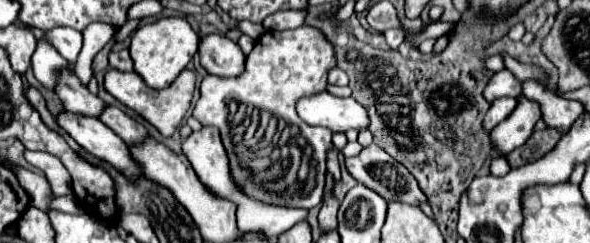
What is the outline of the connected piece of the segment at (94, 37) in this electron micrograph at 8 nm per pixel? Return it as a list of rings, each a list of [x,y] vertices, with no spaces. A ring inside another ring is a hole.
[[[90,23],[82,31],[84,47],[82,47],[82,51],[80,51],[78,59],[76,59],[76,75],[80,77],[82,85],[86,85],[90,81],[90,77],[92,77],[90,63],[92,63],[94,55],[112,39],[114,31],[116,29],[112,25],[108,25],[108,23]]]

